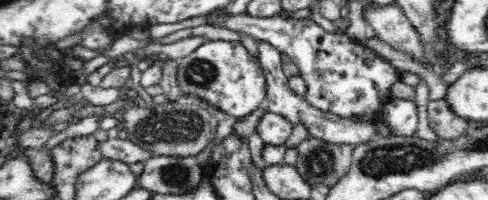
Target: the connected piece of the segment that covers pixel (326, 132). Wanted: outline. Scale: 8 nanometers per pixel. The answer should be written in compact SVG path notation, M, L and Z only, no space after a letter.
M256 41L258 49L257 58L267 80L267 100L265 105L268 107L268 112L284 117L293 127L301 124L306 129L309 138L317 138L328 144L350 144L355 146L360 143L366 143L372 140L372 138L377 138L377 135L374 134L376 126L383 133L384 138L390 136L389 130L387 130L386 125L383 124L383 120L380 118L372 122L372 124L369 122L362 124L361 122L348 121L348 119L338 119L338 117L330 113L324 114L316 111L304 100L303 96L298 96L289 87L289 82L287 81L288 74L283 71L282 67L281 52L266 41Z

